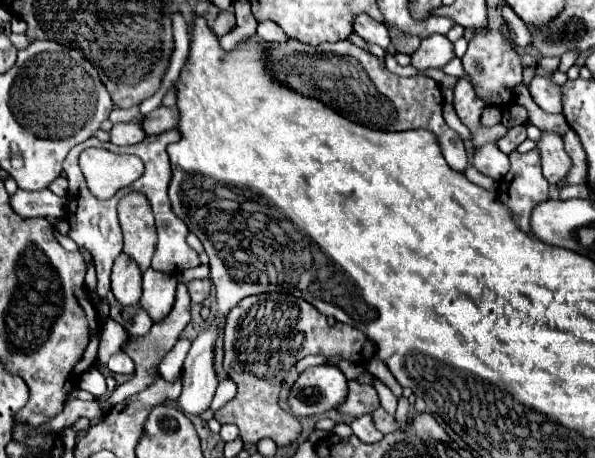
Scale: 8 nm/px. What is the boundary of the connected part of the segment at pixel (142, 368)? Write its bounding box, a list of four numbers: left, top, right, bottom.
[108,282,190,404]

